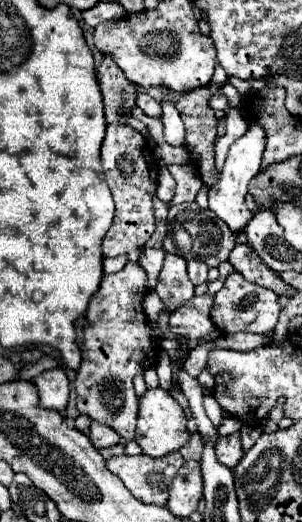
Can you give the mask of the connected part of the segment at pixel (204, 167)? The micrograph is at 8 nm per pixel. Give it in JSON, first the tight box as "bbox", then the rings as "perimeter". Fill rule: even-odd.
{"bbox":[176,86,220,186],"perimeter":[[[210,86],[194,88],[192,92],[186,92],[178,98],[176,108],[184,120],[186,126],[186,146],[190,154],[198,156],[194,160],[194,166],[206,186],[214,186],[218,182],[220,172],[214,166],[214,142],[218,138],[216,126],[218,118],[214,110],[210,108]]]}

